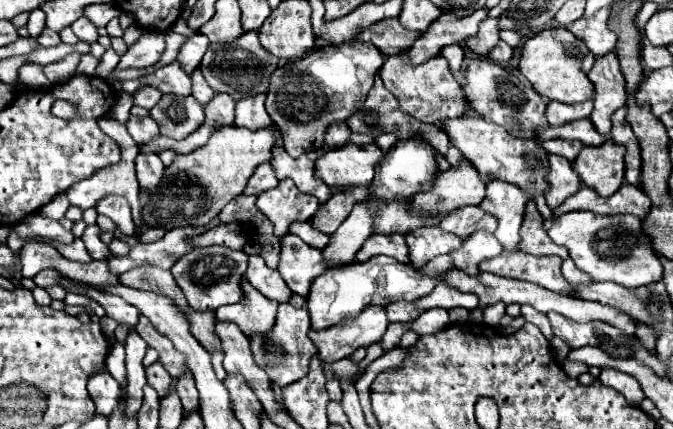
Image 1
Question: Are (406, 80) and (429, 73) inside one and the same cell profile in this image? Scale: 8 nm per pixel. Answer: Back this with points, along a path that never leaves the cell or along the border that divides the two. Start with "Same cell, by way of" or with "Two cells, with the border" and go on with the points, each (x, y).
Same cell, by way of (418, 75)

